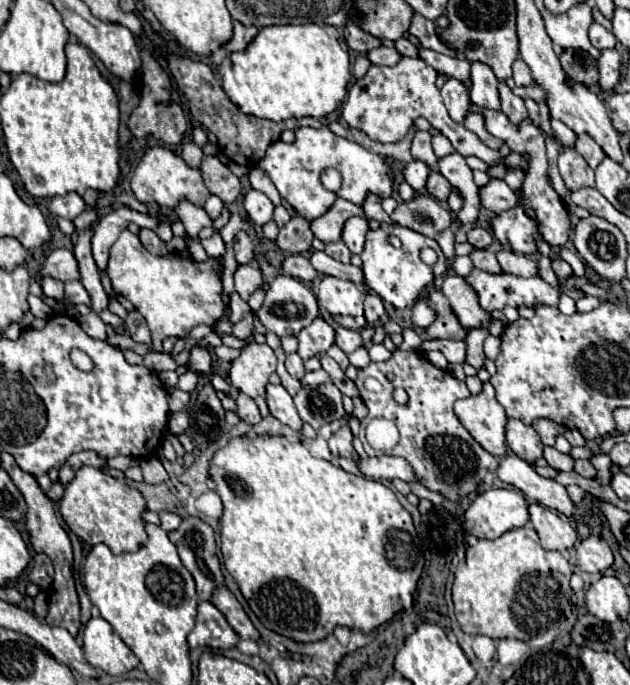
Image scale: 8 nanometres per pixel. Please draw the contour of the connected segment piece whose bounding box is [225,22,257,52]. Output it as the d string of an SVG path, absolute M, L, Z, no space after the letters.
M235 22L235 24L233 24L233 38L225 44L225 50L229 50L229 52L245 50L247 44L255 38L255 34L257 34L257 30L255 30L253 26L251 26L251 28L245 28L245 26L241 26L239 22Z

